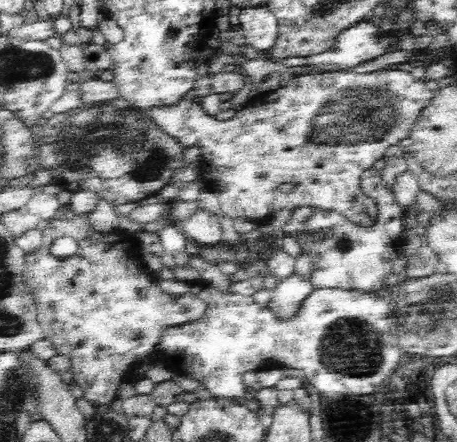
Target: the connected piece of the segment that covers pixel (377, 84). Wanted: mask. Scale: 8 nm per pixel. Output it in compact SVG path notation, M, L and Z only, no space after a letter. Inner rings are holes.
M385 69L375 73L365 73L361 75L359 73L339 71L339 73L297 75L287 87L279 87L277 91L266 94L259 93L256 97L252 97L241 111L238 111L234 117L226 120L219 120L215 119L214 116L209 116L202 109L199 100L183 100L179 105L173 105L172 108L153 109L150 118L161 130L175 138L185 149L187 149L187 147L199 147L199 149L201 149L201 165L198 171L199 179L203 183L202 189L215 193L220 203L221 211L232 220L235 219L235 217L247 217L262 223L267 220L270 213L276 210L293 210L301 206L311 206L314 209L337 211L337 213L348 218L349 221L369 227L377 221L378 209L375 203L373 203L373 200L365 196L365 192L361 189L360 180L362 173L371 169L377 160L383 158L385 152L387 152L392 145L397 145L401 139L409 137L417 119L420 118L423 109L426 109L429 103L433 101L433 97L435 97L435 91L431 91L423 79L417 80L407 71ZM287 183L293 184L293 189L288 193L280 192L278 186Z

